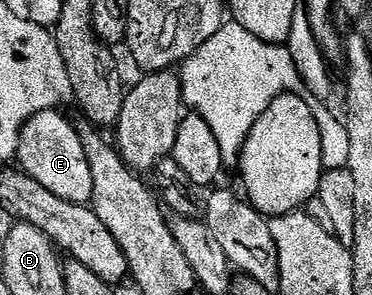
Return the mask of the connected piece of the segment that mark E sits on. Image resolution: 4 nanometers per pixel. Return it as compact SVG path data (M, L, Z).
M57 109L41 110L30 118L22 130L22 147L18 149L17 161L21 169L33 176L40 184L44 184L48 192L72 204L84 206L93 203L92 168L84 152L82 137L78 134L77 125L73 121L70 123Z

